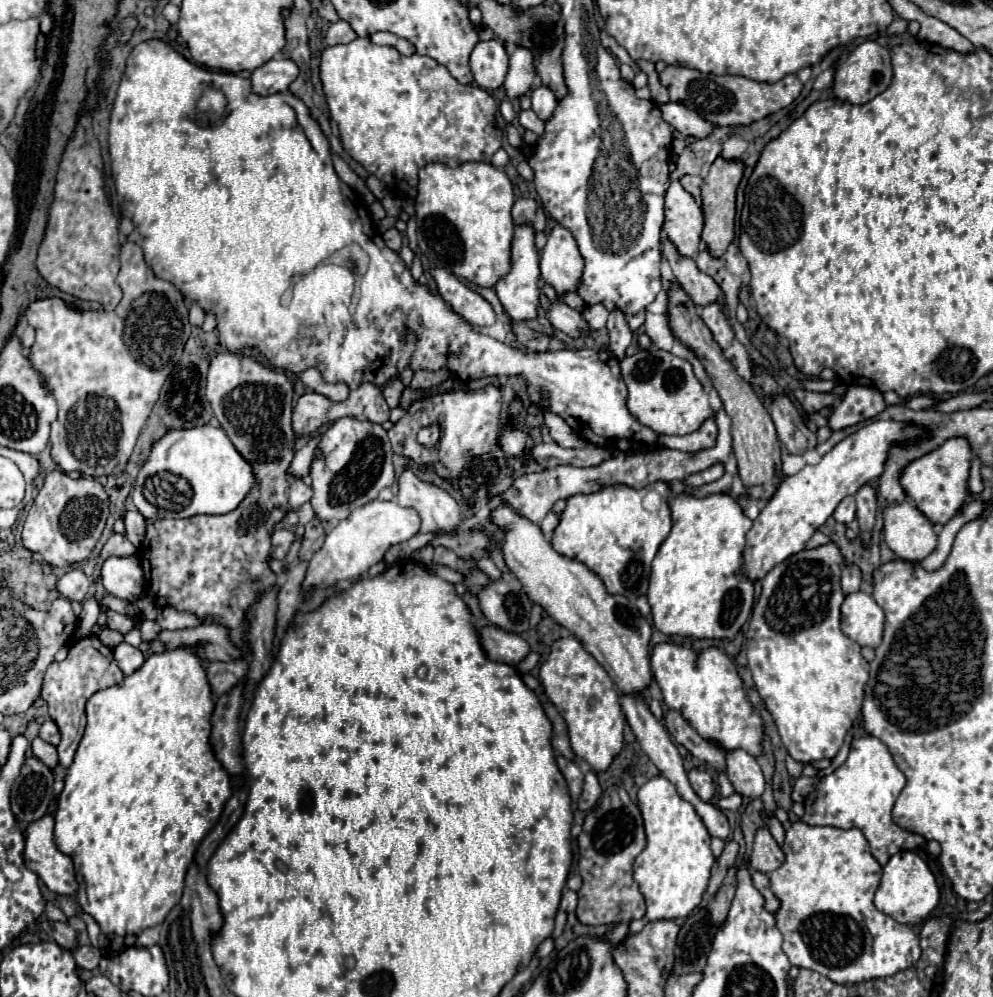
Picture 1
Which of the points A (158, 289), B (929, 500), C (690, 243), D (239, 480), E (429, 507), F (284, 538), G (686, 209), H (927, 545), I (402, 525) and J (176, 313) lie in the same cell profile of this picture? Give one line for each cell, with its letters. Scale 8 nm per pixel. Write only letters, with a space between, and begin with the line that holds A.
A J
B
C G
D
E
F
H
I

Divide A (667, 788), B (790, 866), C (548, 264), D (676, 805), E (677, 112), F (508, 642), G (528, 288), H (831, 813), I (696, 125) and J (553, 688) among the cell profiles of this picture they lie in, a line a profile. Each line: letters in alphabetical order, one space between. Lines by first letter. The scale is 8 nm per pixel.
A D
B
C
E I
F
G
H
J

